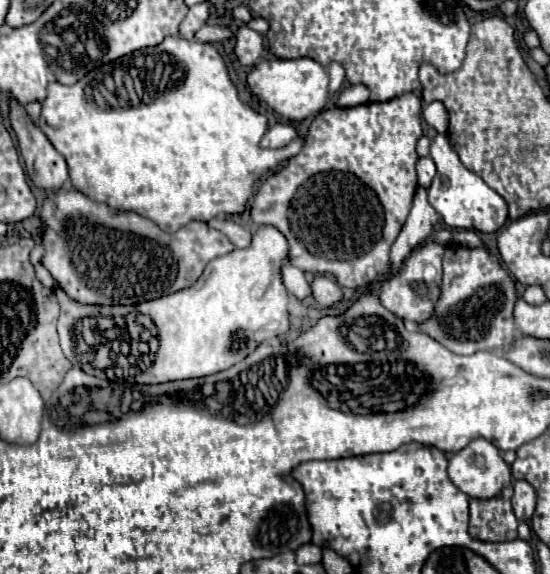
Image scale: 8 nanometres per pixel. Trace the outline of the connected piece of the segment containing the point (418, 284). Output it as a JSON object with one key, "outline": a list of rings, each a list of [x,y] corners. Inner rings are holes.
{"outline":[[[426,241],[420,247],[416,247],[412,251],[412,255],[404,261],[404,269],[380,287],[382,305],[404,321],[412,321],[412,323],[428,321],[432,317],[432,311],[436,309],[438,297],[440,297],[444,251],[446,251],[446,245],[436,243],[436,241]],[[426,267],[432,267],[432,269],[426,269]]]}

